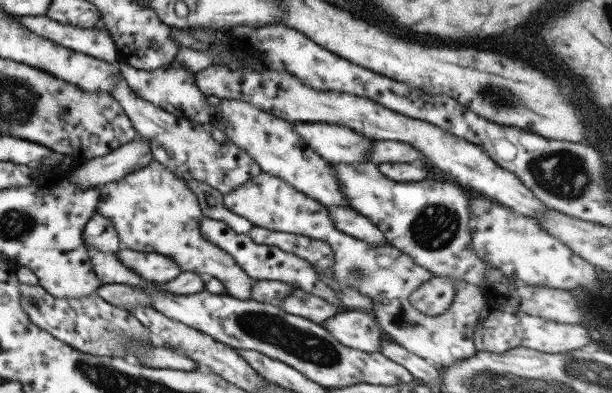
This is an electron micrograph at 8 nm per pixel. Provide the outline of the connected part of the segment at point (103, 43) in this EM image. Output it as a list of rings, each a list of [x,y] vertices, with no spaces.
[[[16,16],[23,29],[71,51],[116,64],[120,58],[111,36],[102,28],[83,29],[57,23],[45,16]]]

